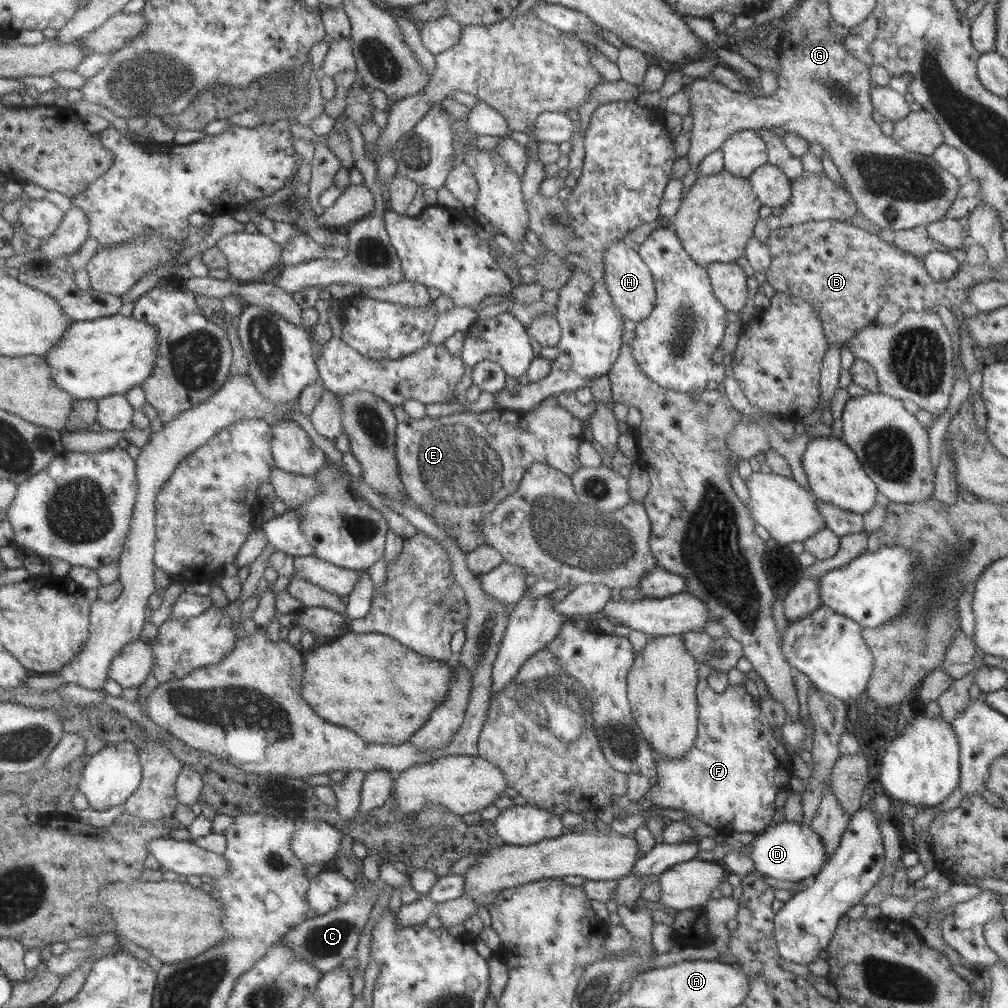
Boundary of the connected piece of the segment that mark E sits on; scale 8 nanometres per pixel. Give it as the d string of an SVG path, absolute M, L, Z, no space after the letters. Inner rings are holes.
M548 396L528 411L503 411L498 408L479 413L454 412L435 418L425 416L421 420L409 418L401 405L393 407L396 418L394 451L402 486L409 498L427 516L431 516L437 526L455 533L454 540L461 551L469 552L483 545L483 539L476 532L480 520L498 502L517 490L530 464L543 463L569 477L580 468L578 446L584 440L580 420L559 406L555 397Z

